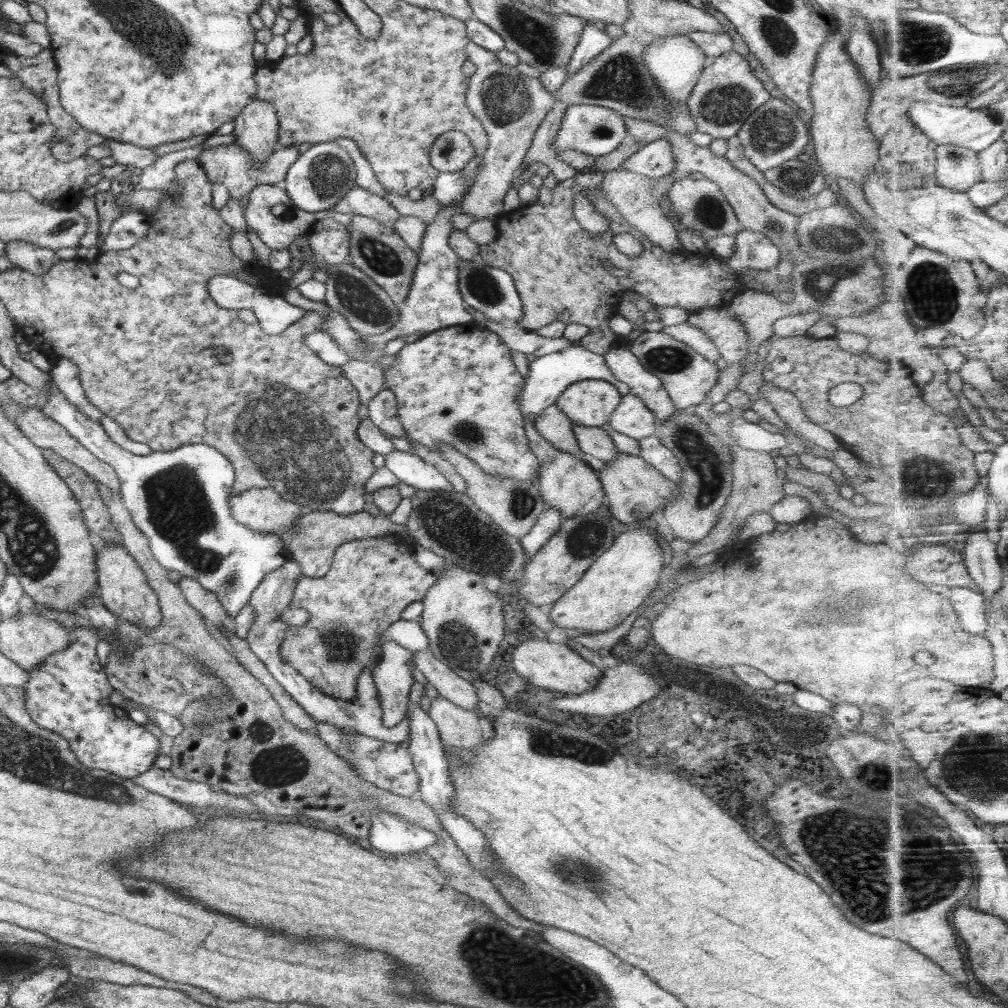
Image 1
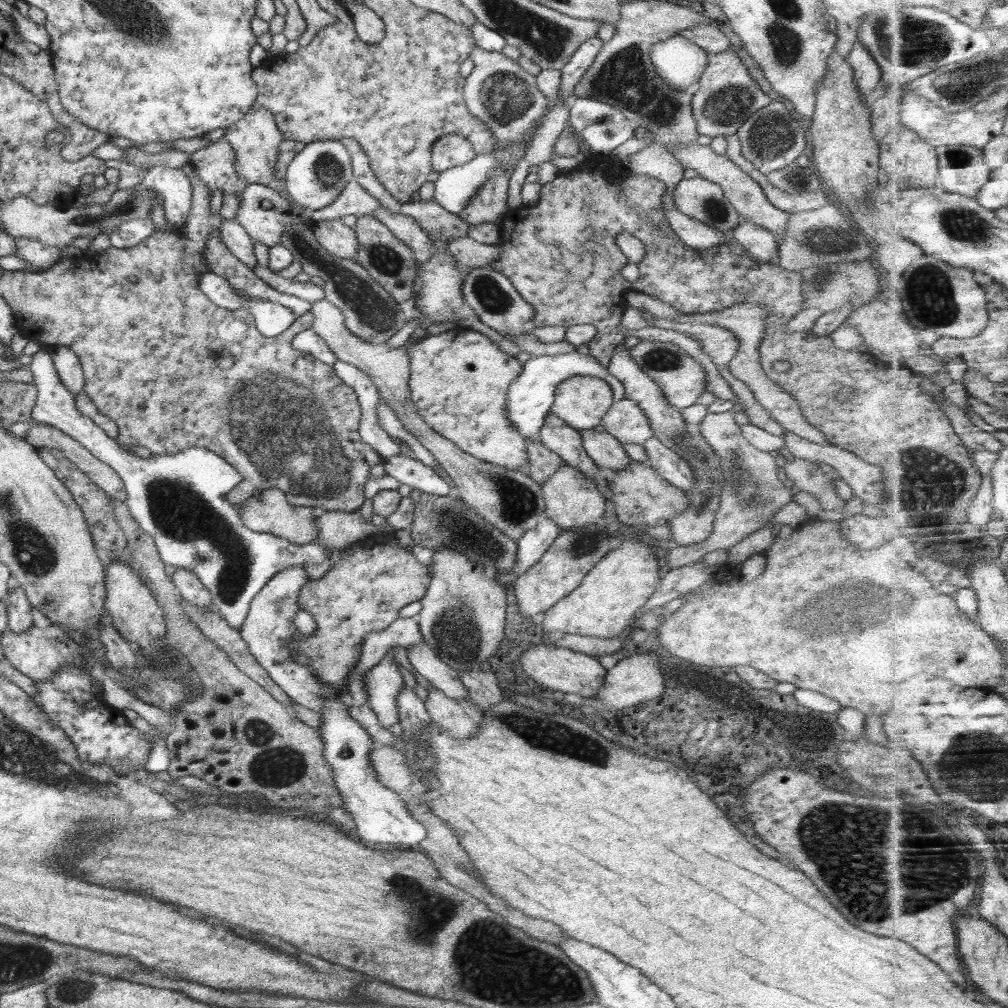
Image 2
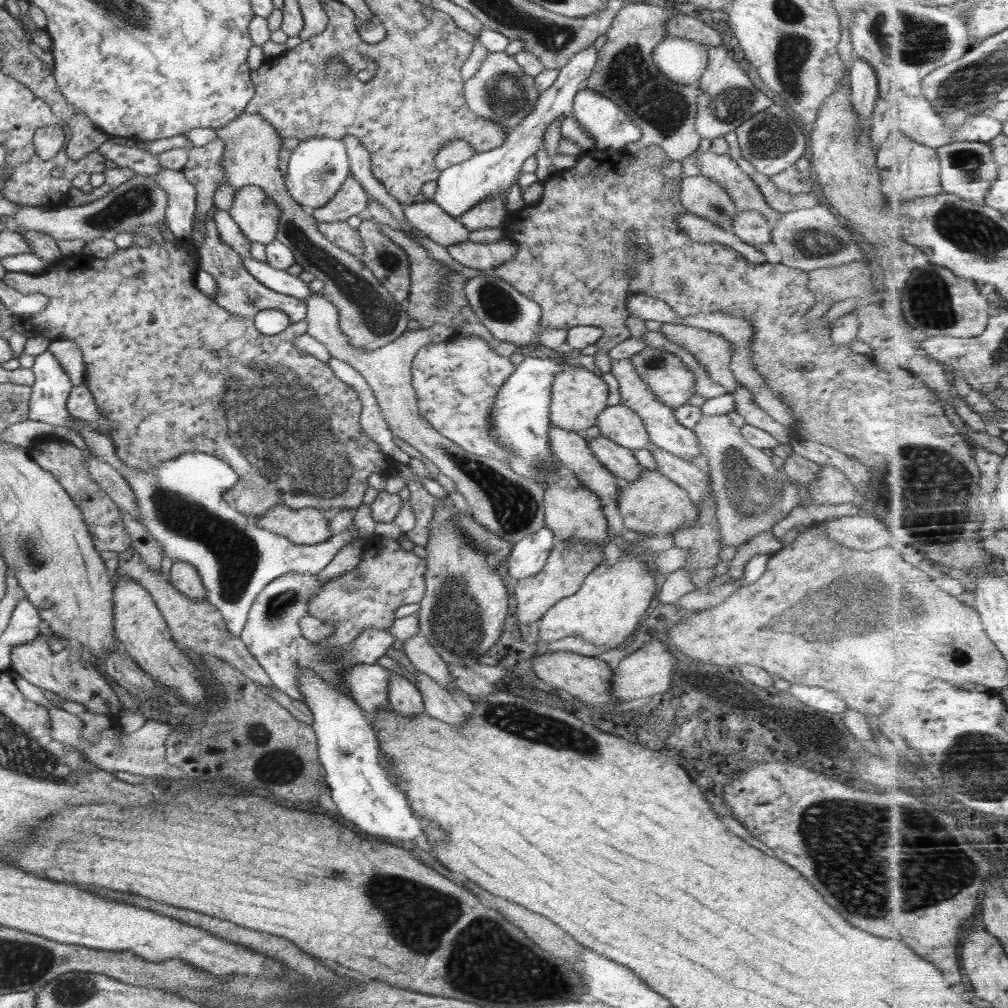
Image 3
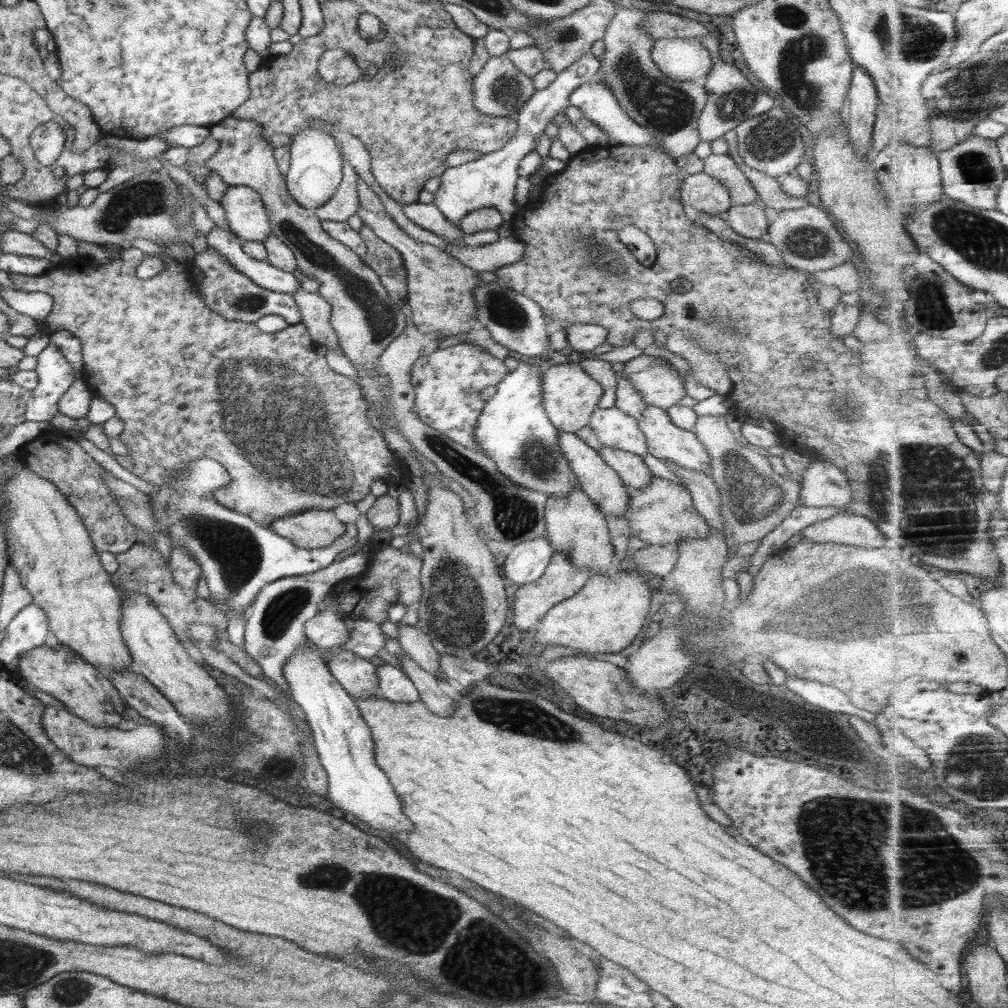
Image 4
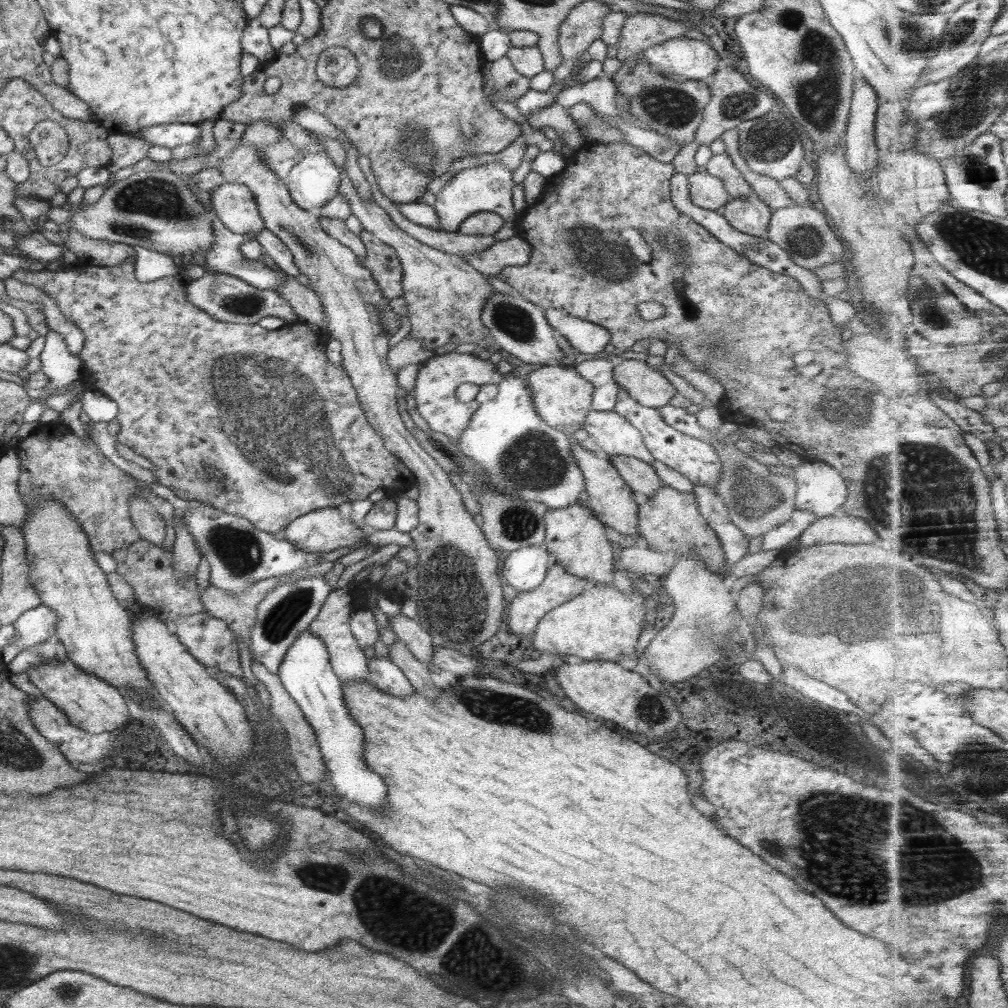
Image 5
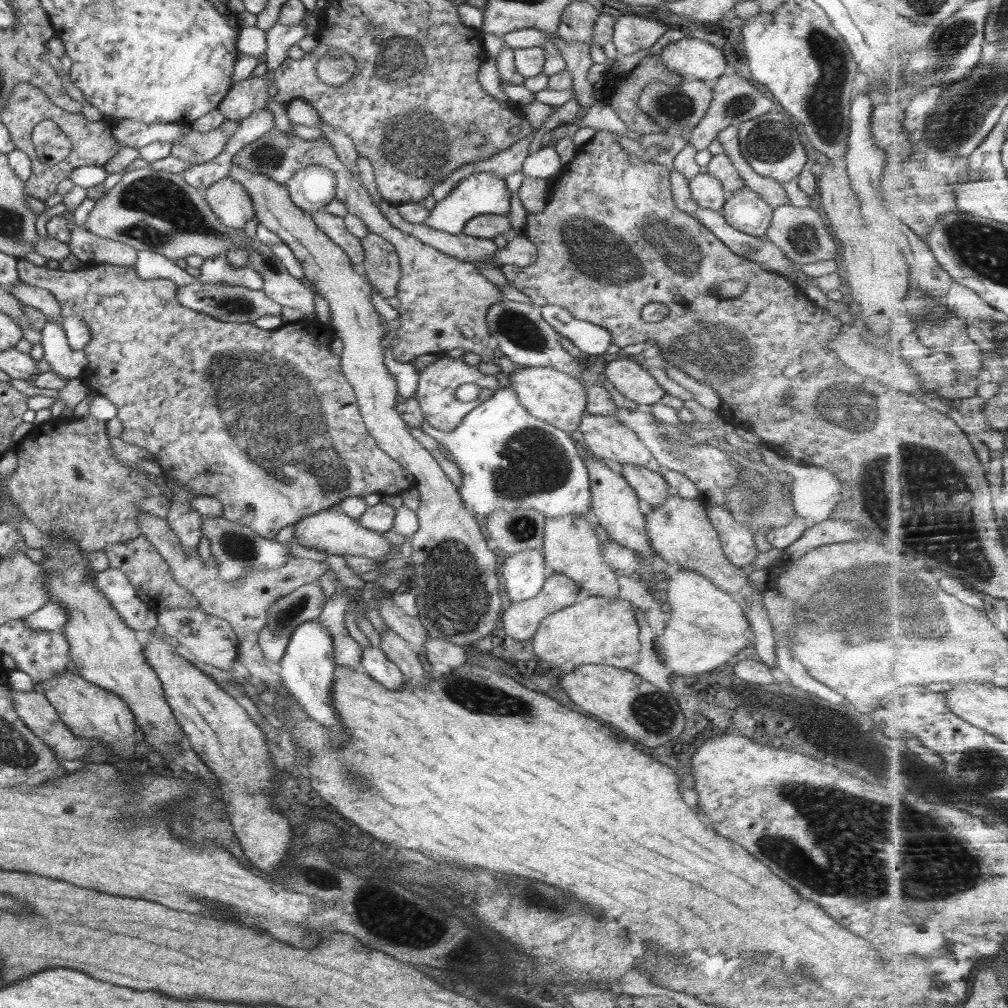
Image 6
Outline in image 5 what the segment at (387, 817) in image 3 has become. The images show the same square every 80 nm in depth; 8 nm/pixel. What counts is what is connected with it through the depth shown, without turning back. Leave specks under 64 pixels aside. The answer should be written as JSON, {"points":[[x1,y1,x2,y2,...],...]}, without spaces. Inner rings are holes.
{"points":[[310,628,302,631,286,651,281,663,278,677,316,732,324,764,331,772,332,792,343,799,358,803,362,808,371,808,383,813,389,805,385,798,388,788,381,776,372,772,364,762,364,731,345,705,343,682,332,670,324,641]]}

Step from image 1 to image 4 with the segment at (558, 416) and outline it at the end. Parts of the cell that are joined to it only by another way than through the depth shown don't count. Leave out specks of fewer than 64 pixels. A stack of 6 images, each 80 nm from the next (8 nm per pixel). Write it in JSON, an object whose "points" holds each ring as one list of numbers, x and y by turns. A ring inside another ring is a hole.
{"points":[[559,431,559,443,560,450,563,450,567,458,578,486,592,499,600,512,604,516,613,514,618,518,626,518,630,497,619,474,606,464,598,451,586,445,582,439,576,437,575,433]]}

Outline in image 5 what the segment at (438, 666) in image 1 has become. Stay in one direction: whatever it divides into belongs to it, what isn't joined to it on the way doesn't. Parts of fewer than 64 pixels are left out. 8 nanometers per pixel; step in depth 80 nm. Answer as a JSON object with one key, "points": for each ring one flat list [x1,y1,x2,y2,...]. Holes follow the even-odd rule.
{"points":[[403,612,388,618,391,629,410,649,410,652,424,664,429,664,432,660,435,647,430,634,420,626,415,619,408,618]]}

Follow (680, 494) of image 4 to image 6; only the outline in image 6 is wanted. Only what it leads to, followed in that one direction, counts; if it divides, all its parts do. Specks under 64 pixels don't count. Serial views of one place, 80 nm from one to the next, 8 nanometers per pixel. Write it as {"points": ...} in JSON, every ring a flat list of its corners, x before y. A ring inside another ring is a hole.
{"points":[[670,492,668,498,660,506,654,506,646,516,646,524,652,550,674,569,693,570,713,582,720,590,730,595,740,594,743,599,748,599,748,596,758,591,749,583,748,573,728,562,716,529,698,498,690,500]]}

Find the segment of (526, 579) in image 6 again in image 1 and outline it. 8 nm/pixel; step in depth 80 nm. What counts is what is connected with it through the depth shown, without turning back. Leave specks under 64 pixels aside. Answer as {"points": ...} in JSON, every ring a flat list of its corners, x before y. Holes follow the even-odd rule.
{"points":[[546,505,536,519,536,524,529,530,529,534,520,539,524,553,530,557,538,553,552,535,556,534,564,518,557,508]]}

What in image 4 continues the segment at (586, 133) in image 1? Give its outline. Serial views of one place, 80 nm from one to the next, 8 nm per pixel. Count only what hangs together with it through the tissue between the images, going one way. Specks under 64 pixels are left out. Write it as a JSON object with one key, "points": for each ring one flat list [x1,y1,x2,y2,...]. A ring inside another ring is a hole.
{"points":[[593,80,588,83,582,84,579,88,576,88,572,92,570,103,575,108,580,109,586,118,593,124,596,124,608,137,607,146,614,145,626,145,626,146,655,146,659,145,662,151,665,150,665,146,657,143,654,140,654,136,650,136,650,132,646,128,642,128,633,122,622,110,622,106,618,104,618,100,612,96,612,92,606,88,606,84,602,82,595,82]]}

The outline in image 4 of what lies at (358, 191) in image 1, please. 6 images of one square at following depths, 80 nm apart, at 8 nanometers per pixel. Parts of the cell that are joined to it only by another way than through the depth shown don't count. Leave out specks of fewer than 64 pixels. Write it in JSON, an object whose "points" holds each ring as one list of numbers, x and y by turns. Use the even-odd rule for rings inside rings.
{"points":[[345,158,343,166,344,175,340,187,330,201,315,209,316,216,321,221,347,222,361,207,360,197,358,197,358,175]]}

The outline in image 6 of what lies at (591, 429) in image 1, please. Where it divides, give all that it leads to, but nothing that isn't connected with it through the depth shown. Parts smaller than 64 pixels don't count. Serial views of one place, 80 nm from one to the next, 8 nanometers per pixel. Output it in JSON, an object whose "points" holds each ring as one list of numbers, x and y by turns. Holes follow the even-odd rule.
{"points":[[622,464,623,476,635,490,639,500,648,502,650,506,660,506,672,491,664,477,637,464]]}

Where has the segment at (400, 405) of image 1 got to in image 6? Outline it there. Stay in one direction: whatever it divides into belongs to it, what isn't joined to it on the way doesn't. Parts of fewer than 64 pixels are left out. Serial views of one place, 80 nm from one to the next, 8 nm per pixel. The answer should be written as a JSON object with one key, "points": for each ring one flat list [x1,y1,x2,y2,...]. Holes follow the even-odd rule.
{"points":[[447,354,442,355,436,362,427,366,419,373,417,391,415,392,422,414,427,422,434,428,443,431,453,431,465,414,472,410,479,401,473,401,469,406,461,406,454,391,460,384,472,383,480,388,489,388,492,392,499,389,498,379,495,375,486,375,477,366,470,366,461,357,454,359]]}

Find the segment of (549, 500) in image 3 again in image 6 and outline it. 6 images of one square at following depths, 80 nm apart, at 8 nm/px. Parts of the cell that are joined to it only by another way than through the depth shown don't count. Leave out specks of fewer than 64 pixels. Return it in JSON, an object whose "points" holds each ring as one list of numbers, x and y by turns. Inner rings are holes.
{"points":[[568,514,560,518,545,519,545,534,541,553,544,555,546,567,551,572,561,572,571,578,580,588,588,591,590,596,606,596,608,599,618,598,620,592,618,573,604,563,602,544,594,532,594,519]]}

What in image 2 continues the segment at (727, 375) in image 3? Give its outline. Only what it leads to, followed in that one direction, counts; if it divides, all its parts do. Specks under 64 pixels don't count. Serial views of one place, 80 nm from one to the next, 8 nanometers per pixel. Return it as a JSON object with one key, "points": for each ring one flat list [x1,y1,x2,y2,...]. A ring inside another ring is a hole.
{"points":[[655,318,654,322,654,327,677,330,678,333,692,335,702,345,715,368,728,365,738,351,738,345,740,345,734,333,717,324,676,322,664,318]]}

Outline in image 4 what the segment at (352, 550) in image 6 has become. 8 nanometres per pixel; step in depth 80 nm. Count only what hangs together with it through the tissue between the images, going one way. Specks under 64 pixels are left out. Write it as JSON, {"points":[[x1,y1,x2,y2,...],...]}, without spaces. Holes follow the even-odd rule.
{"points":[[310,509,292,516,281,516,281,518,273,520,269,528,282,538,288,539,292,545,314,550,332,545,334,540,346,533,347,526,336,518,333,509]]}

